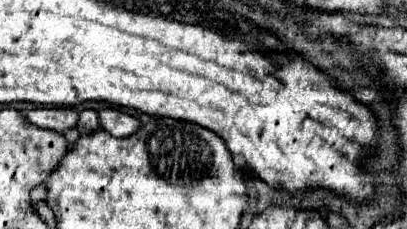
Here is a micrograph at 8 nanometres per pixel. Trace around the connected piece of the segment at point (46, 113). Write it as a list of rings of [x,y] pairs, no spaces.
[[[68,107],[68,109],[34,109],[34,111],[26,113],[26,119],[40,129],[50,129],[50,131],[64,135],[68,129],[76,127],[78,111],[72,107]]]

